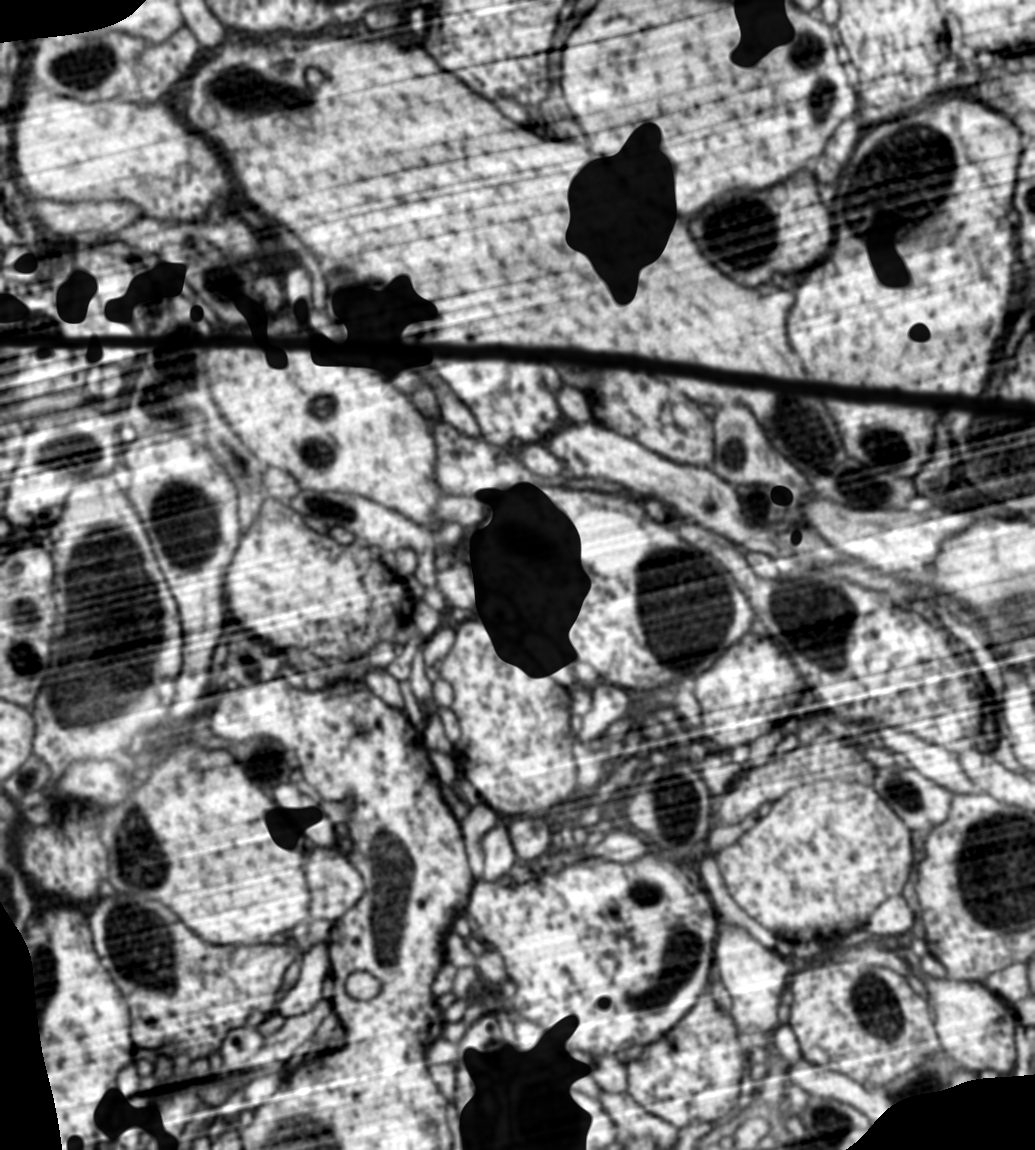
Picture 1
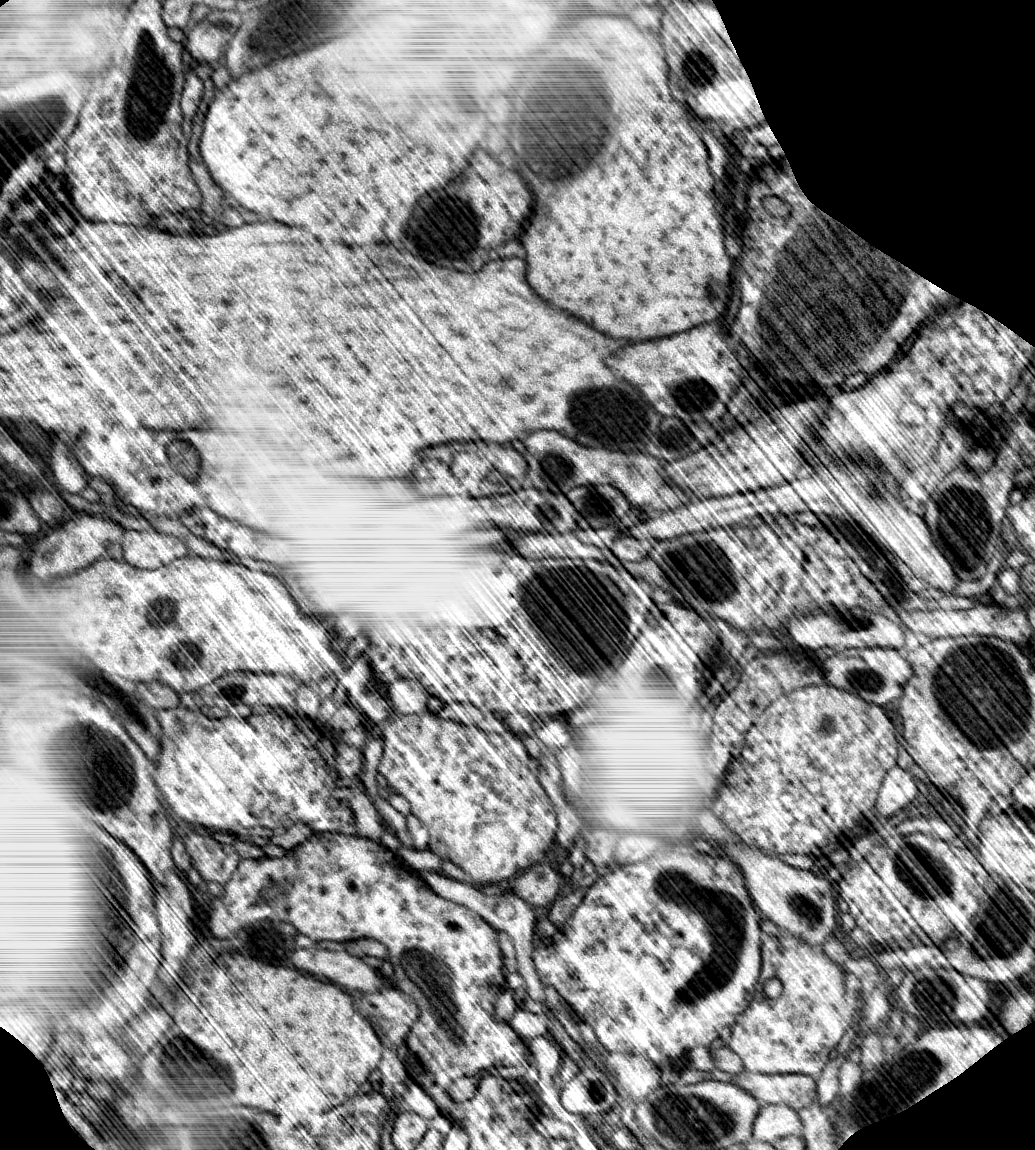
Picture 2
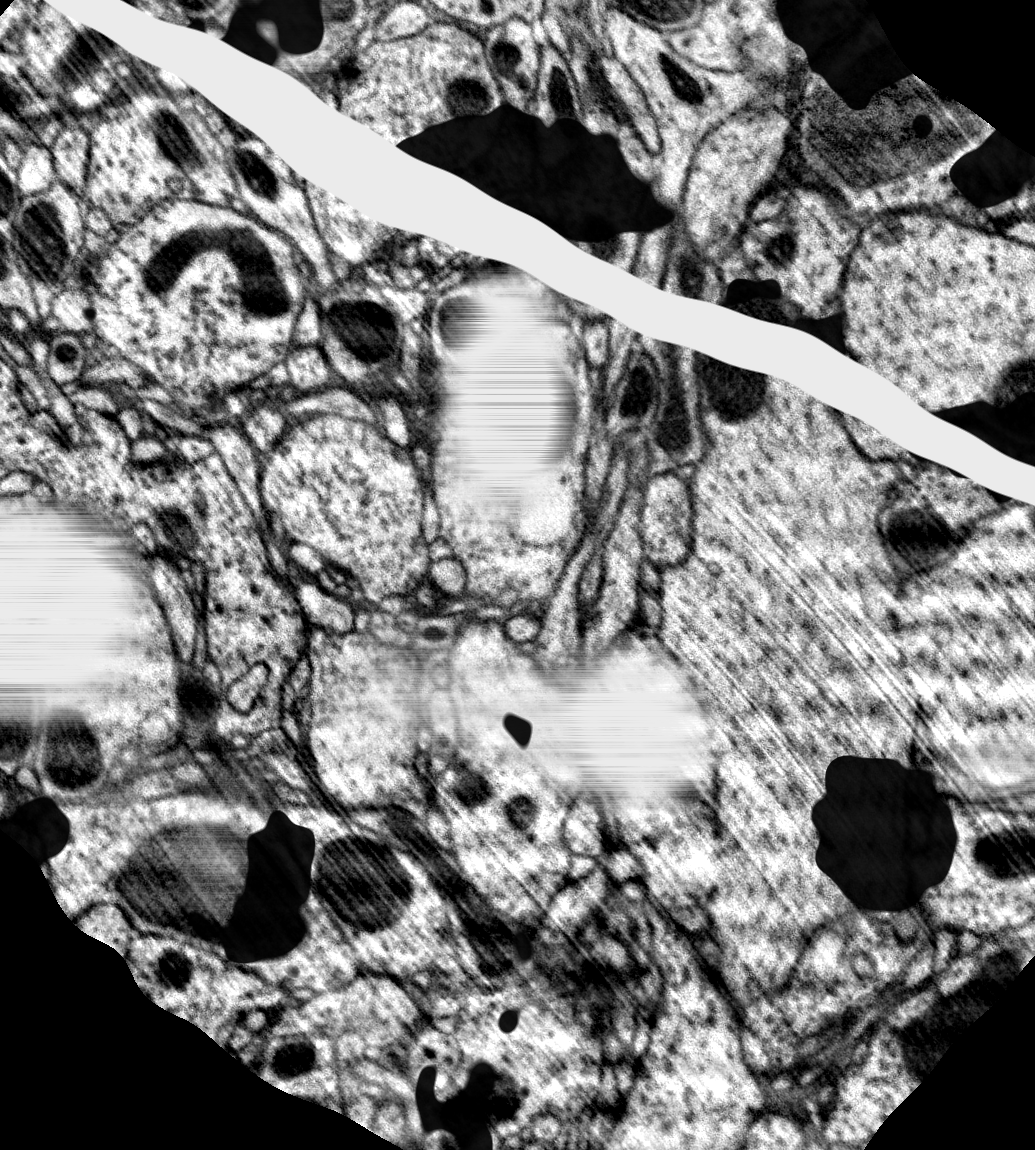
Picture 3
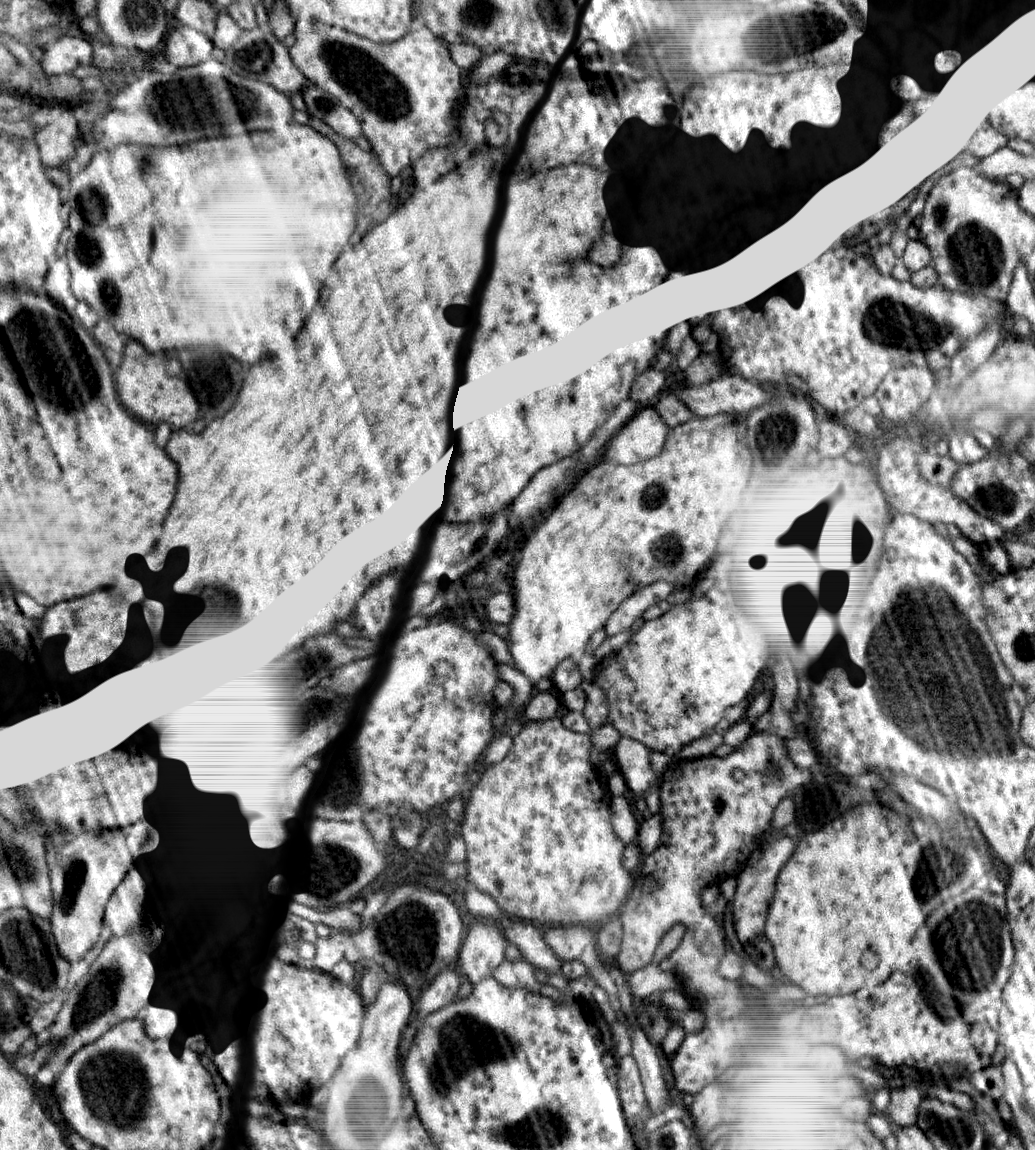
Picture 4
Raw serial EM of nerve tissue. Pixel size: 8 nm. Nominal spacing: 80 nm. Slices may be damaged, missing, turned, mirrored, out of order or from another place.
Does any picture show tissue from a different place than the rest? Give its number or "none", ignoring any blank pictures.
none

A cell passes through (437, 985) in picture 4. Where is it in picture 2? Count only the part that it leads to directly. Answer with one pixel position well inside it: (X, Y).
(633, 847)

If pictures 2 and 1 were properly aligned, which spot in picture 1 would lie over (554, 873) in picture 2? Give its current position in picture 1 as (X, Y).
(549, 831)

